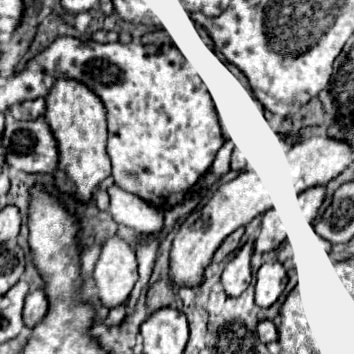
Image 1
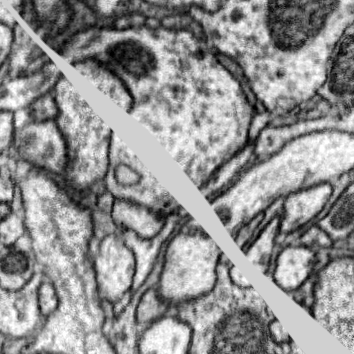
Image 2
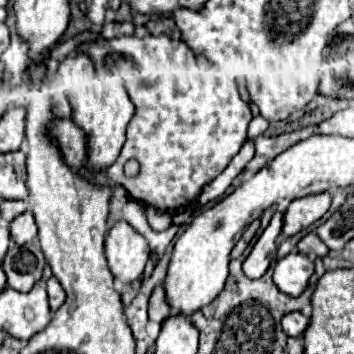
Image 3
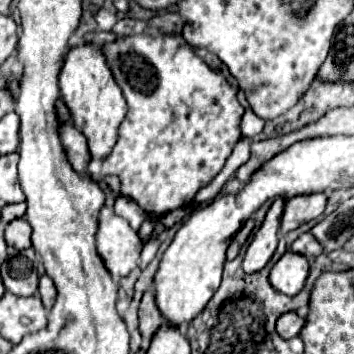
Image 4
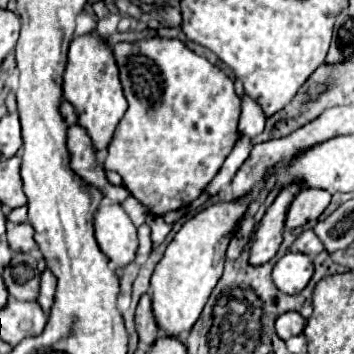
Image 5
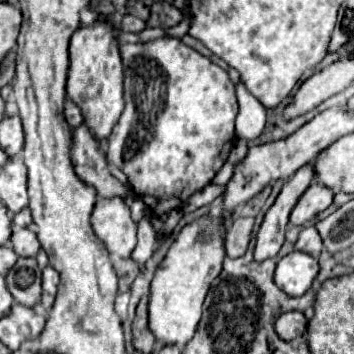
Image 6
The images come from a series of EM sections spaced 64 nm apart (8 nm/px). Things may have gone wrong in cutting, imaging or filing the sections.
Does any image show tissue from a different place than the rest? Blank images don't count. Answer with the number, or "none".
none

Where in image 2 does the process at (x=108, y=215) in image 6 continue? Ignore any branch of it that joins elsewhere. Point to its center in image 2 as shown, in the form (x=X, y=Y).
(x=114, y=268)

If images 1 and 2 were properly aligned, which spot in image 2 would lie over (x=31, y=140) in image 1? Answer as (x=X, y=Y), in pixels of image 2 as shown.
(x=34, y=140)

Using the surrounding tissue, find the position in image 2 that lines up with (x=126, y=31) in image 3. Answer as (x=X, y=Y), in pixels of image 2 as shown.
(x=141, y=21)

